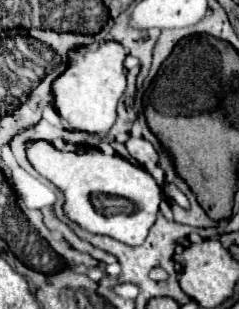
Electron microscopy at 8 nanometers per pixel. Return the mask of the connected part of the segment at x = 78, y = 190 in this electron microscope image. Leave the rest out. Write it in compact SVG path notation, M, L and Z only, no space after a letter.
M36 141L36 143L28 143L28 159L40 175L44 175L48 181L52 181L56 187L60 187L64 191L64 195L66 195L64 211L72 221L76 221L78 225L82 225L90 233L108 235L108 237L118 239L126 245L144 243L148 229L154 225L154 221L158 217L162 201L170 199L170 203L176 203L182 209L190 209L188 197L174 183L162 185L144 167L132 165L130 161L126 161L118 155L110 157L110 155L104 155L102 151L96 151L96 149L94 151L60 151L46 141Z

